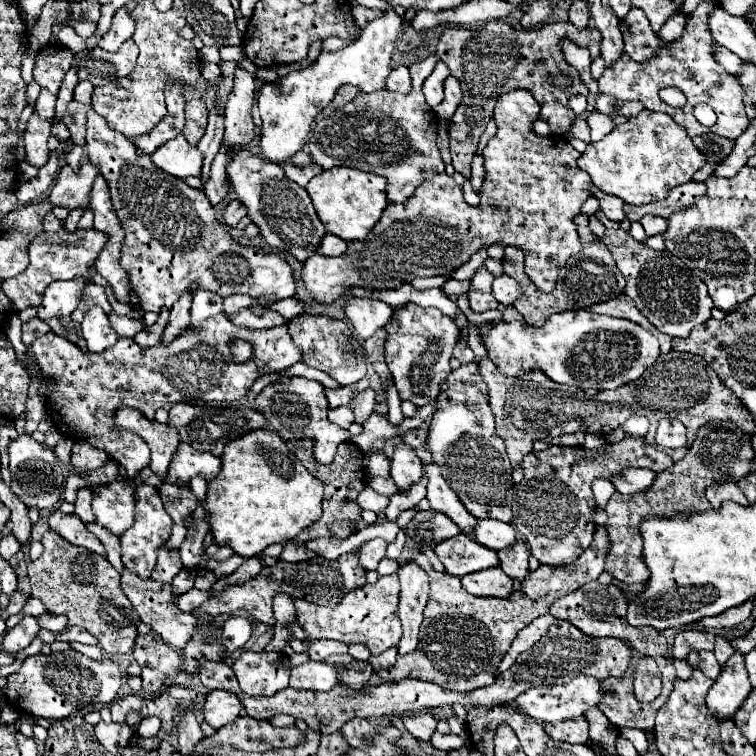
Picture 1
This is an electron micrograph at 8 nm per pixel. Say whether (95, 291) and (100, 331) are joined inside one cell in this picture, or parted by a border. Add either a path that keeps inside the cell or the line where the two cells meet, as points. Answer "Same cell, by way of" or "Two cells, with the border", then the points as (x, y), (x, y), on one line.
Two cells, with the border (80, 322), (83, 322), (85, 313), (94, 306), (101, 307), (108, 314)

